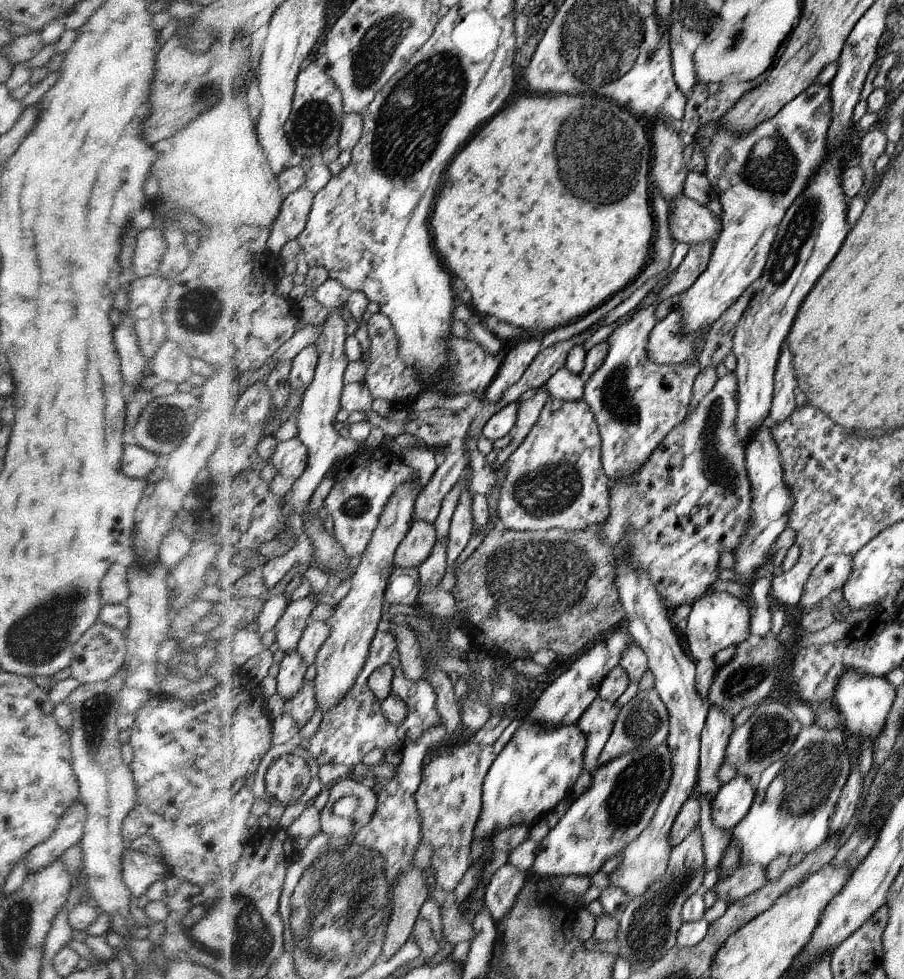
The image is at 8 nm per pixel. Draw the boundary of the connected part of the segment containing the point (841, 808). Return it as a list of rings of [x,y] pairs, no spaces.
[[[858,770],[850,775],[848,782],[840,793],[836,810],[829,822],[828,839],[830,835],[842,835],[844,828],[850,824],[850,820],[852,820],[856,808],[858,808],[858,800],[860,800],[860,794],[862,794],[863,784],[862,776],[860,776]]]

